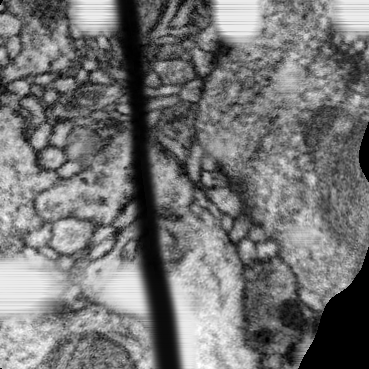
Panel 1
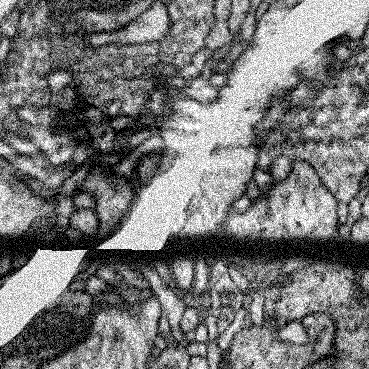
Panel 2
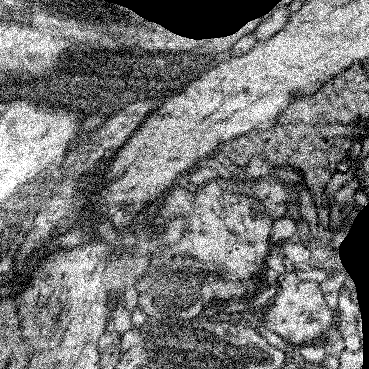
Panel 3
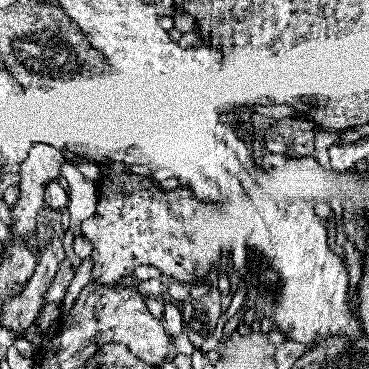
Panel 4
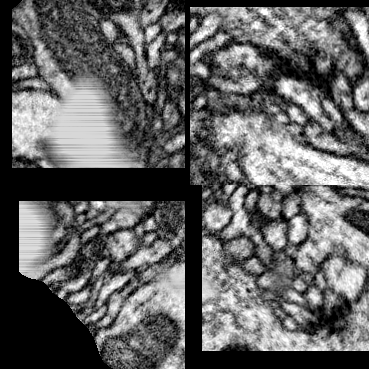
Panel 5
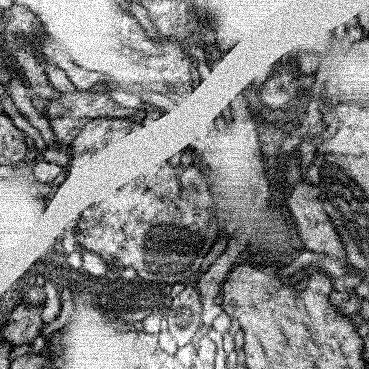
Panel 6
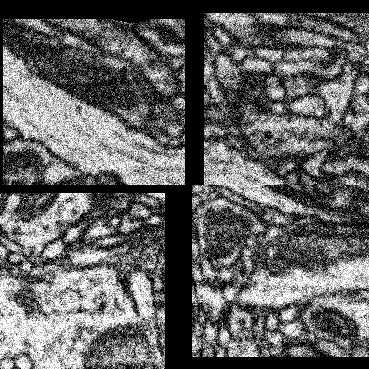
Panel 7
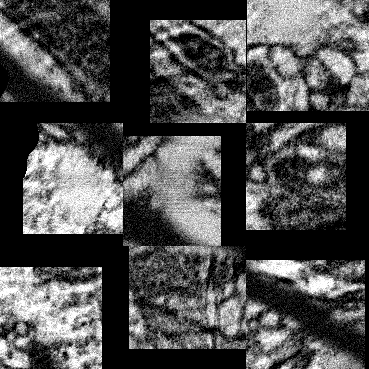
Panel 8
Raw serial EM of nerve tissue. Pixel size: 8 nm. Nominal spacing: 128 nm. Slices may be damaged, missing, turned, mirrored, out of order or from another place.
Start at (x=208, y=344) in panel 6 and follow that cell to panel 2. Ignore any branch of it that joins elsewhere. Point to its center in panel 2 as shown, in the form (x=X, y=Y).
(x=199, y=368)

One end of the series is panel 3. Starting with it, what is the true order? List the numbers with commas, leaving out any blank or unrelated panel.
3, 6, 2, 4, 1, 5, 7, 8

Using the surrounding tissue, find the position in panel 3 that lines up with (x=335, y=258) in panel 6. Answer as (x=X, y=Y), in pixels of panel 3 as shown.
(x=0, y=297)

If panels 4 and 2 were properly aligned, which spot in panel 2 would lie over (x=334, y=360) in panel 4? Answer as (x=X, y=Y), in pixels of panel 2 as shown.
(x=95, y=327)

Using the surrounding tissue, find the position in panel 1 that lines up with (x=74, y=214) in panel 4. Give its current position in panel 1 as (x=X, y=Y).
(x=94, y=251)

